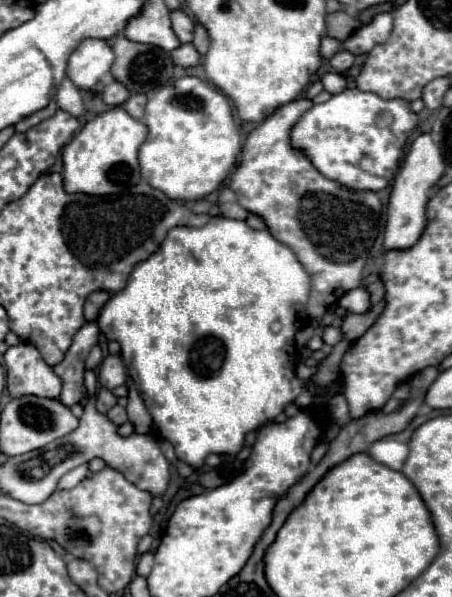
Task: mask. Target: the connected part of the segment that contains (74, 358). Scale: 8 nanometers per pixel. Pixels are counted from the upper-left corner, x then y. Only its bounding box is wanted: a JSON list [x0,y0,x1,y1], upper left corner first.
[51,323,99,407]

